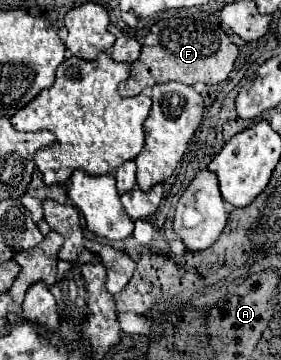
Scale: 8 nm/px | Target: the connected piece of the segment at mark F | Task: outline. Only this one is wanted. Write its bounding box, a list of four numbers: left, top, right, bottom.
[121,17,237,97]

